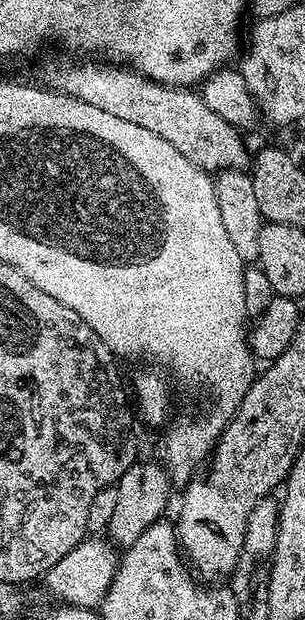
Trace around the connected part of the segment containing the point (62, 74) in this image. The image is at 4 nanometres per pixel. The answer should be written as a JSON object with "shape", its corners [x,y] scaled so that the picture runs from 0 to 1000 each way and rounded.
{"shape":[[[223,87],[161,89],[134,102],[134,127],[164,147],[230,153],[285,169],[311,169],[403,195],[433,195],[495,215],[521,215],[534,227],[574,234],[626,266],[666,276],[787,276],[823,263],[823,244],[790,226],[793,213],[770,202],[731,195],[659,161],[643,145],[616,140],[551,140],[459,121],[420,105],[374,105],[357,98],[249,102]]]}

